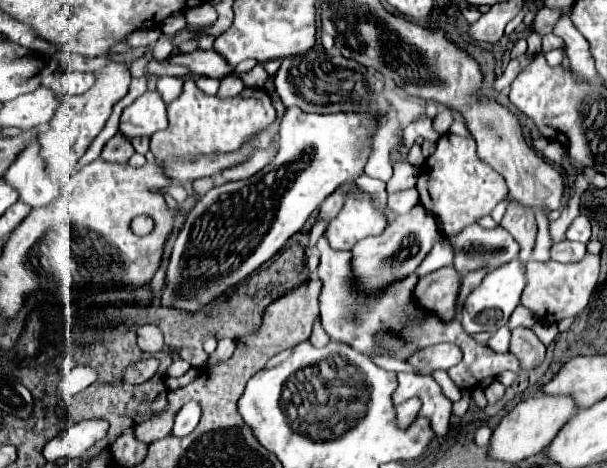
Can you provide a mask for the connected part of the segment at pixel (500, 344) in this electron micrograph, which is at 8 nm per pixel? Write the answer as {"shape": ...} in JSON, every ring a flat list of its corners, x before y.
{"shape":[[502,327,500,331,496,331,496,333,490,337,488,345,490,345,494,351,498,351,498,353,510,351,510,331,508,331,506,327]]}

